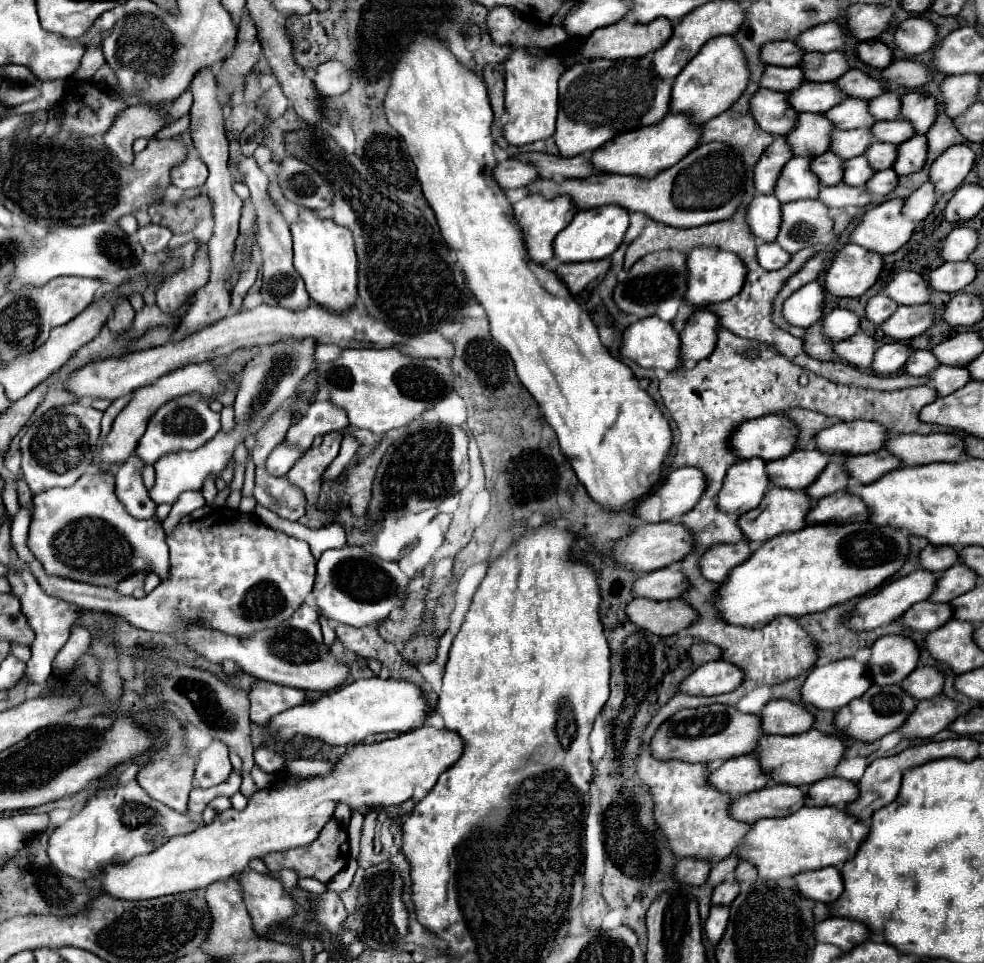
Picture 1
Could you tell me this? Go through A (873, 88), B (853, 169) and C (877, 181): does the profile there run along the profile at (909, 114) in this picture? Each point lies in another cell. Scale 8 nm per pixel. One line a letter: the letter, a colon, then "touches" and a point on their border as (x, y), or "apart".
A: apart
B: apart
C: apart

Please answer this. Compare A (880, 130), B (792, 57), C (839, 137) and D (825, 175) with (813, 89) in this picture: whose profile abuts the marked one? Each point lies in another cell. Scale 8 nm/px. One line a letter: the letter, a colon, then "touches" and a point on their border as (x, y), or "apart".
A: apart
B: apart
C: apart
D: apart

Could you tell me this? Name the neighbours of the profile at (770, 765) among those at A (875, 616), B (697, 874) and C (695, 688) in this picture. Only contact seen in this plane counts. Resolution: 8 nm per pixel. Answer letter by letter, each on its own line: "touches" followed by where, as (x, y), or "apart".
A: apart
B: apart
C: apart

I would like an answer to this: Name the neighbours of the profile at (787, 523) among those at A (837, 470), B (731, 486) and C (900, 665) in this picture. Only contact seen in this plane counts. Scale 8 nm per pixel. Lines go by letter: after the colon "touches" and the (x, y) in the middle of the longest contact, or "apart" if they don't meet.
A: touches (808, 496)
B: touches (758, 505)
C: apart

